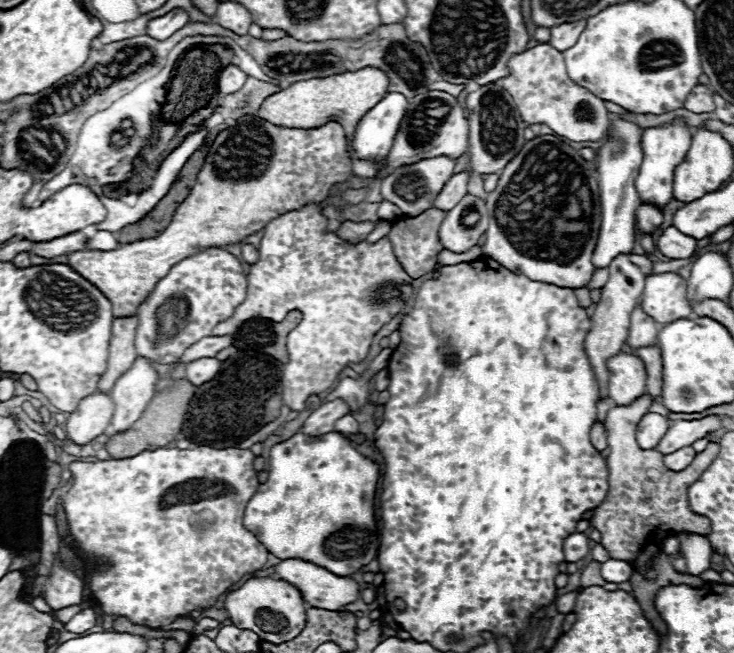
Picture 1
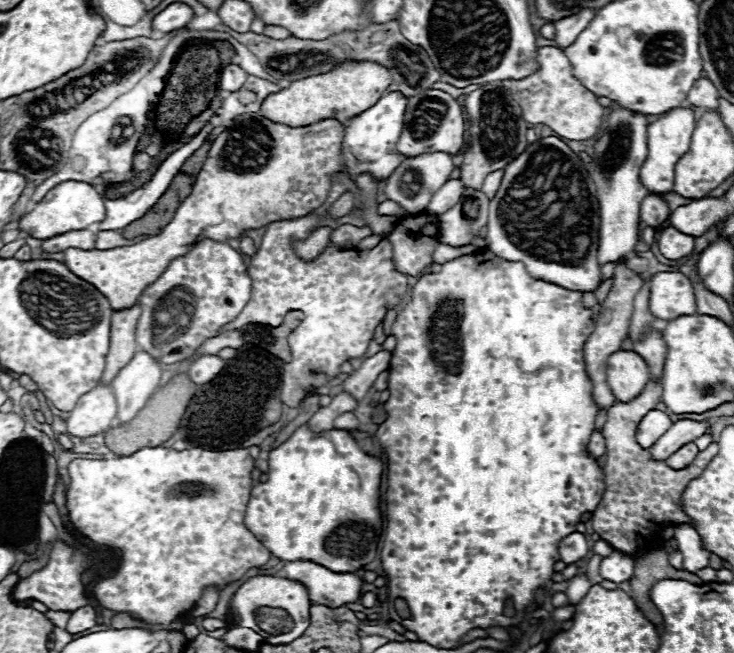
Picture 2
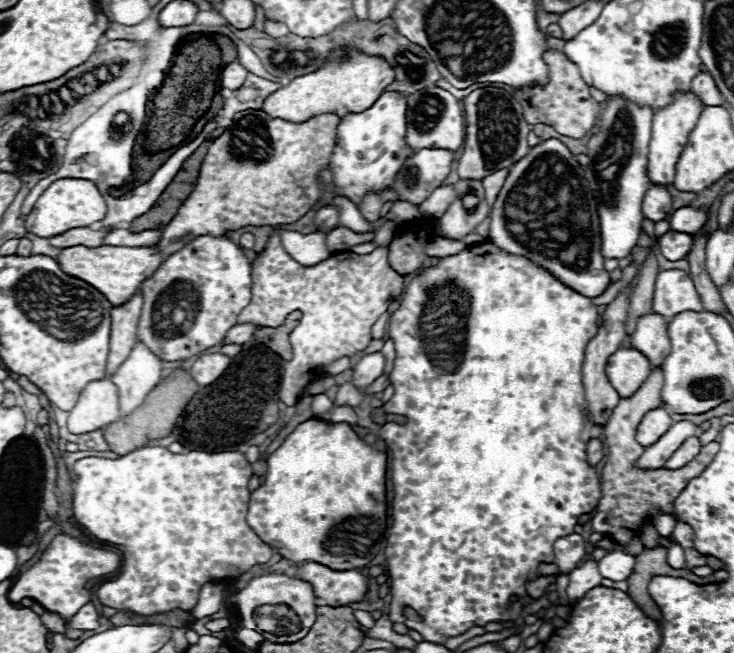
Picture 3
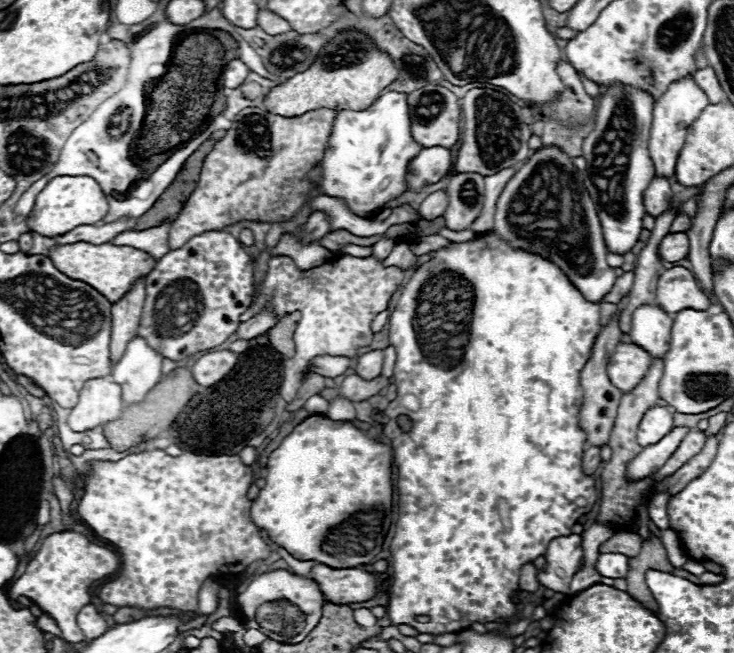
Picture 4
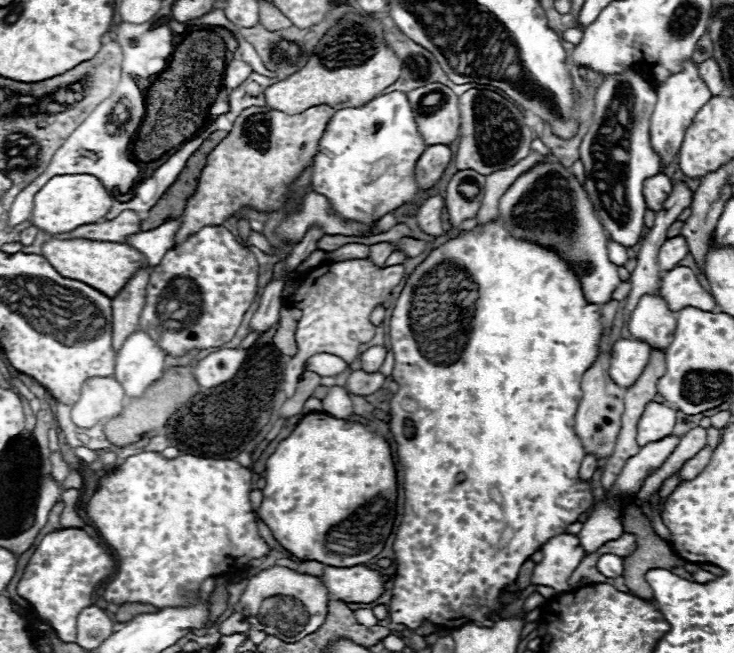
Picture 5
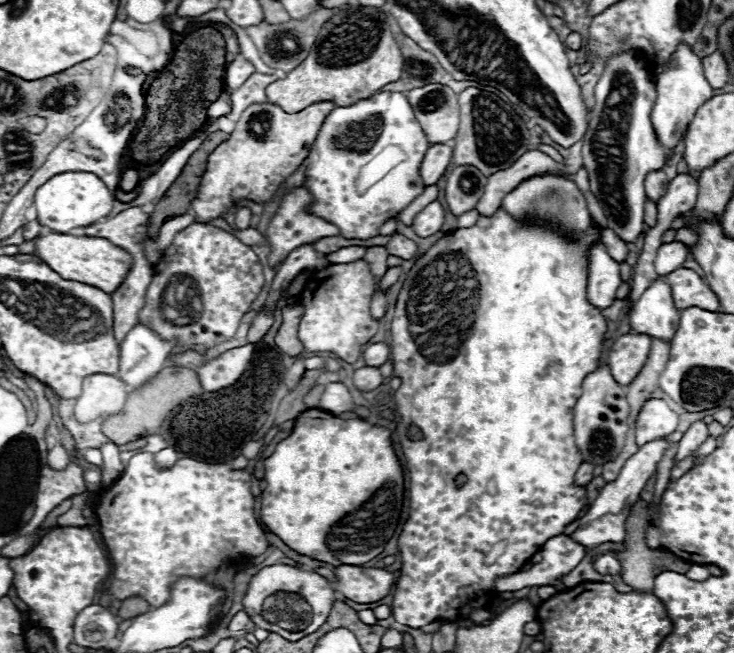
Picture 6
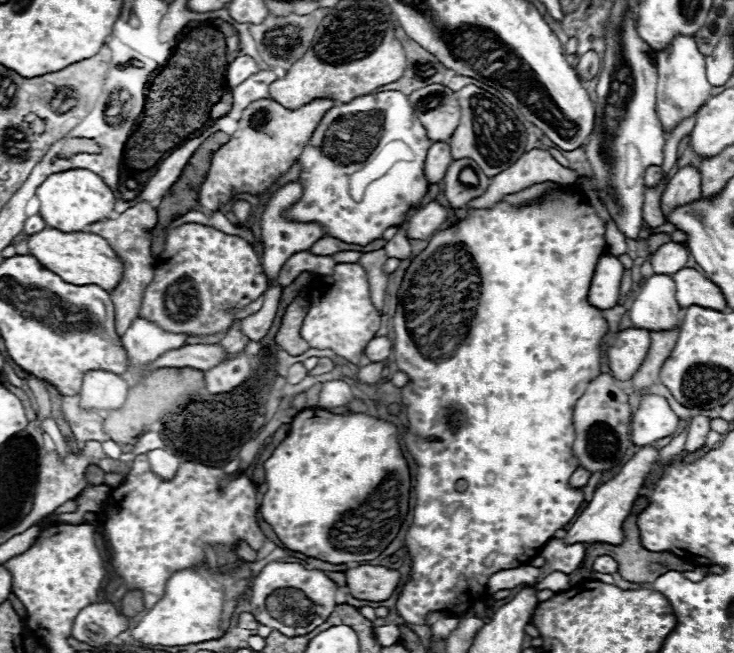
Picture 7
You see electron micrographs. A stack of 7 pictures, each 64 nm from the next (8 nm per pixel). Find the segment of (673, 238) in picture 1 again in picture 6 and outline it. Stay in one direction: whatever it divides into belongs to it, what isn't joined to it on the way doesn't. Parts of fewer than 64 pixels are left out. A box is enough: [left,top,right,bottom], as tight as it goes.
[654,242,690,276]

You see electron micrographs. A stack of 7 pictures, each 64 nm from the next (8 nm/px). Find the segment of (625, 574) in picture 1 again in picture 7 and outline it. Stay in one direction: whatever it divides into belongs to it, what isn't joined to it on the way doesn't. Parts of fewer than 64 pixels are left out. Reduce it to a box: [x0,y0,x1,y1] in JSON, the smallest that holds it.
[592,556,618,574]

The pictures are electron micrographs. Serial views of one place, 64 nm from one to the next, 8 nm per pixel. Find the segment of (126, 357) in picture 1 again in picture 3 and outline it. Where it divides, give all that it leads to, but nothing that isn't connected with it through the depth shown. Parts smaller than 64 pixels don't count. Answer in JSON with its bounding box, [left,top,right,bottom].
[106,294,142,378]

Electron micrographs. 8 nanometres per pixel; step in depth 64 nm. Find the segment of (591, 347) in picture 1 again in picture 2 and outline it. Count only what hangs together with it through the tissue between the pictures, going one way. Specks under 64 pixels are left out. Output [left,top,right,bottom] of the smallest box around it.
[584,260,644,408]

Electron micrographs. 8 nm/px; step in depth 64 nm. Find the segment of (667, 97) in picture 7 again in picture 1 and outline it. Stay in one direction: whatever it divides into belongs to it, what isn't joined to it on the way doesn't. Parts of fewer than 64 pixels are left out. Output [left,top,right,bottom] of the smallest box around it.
[636,122,692,208]

